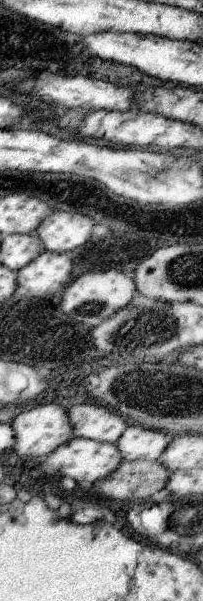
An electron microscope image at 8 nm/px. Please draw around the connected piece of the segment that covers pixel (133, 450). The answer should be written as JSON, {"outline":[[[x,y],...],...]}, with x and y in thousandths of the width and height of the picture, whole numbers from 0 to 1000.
{"outline":[[[631,707],[631,714],[571,734],[601,767],[778,767],[837,730],[798,717],[690,714]]]}

